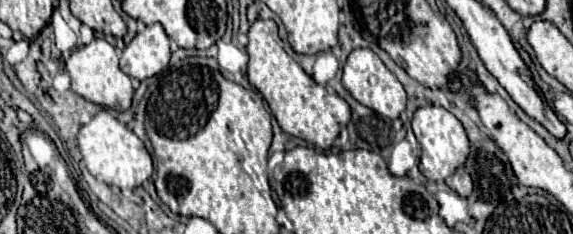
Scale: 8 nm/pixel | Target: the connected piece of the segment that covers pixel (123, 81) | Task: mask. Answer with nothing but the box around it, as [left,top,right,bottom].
[65,37,133,113]

